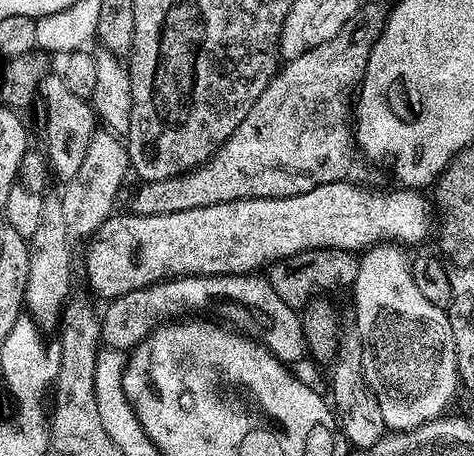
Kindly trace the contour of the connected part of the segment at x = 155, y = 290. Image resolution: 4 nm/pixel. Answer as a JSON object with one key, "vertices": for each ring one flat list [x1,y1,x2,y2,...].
{"vertices":[[263,274,241,276,181,276,160,280,141,290,116,296,106,305,101,319,102,343,126,353,140,344,148,333,162,322,168,321,174,312,197,314,201,308,215,308,224,321,245,334,258,337,284,362,305,352,303,321,300,313,281,300,277,290]]}

